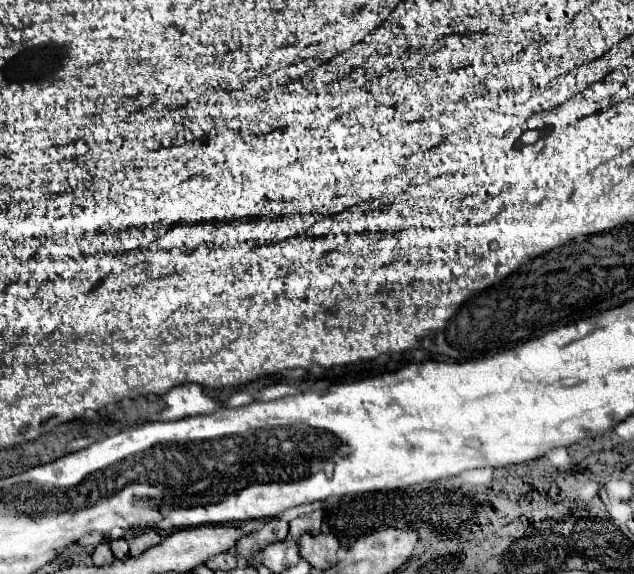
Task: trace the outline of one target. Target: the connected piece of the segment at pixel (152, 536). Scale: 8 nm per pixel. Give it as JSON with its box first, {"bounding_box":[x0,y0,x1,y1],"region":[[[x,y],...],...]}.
{"bounding_box":[131,529,161,557],"region":[[[145,529],[145,531],[141,531],[139,535],[131,537],[131,555],[137,557],[137,555],[141,555],[145,549],[157,545],[159,541],[161,541],[161,535],[159,535],[155,529]]]}

